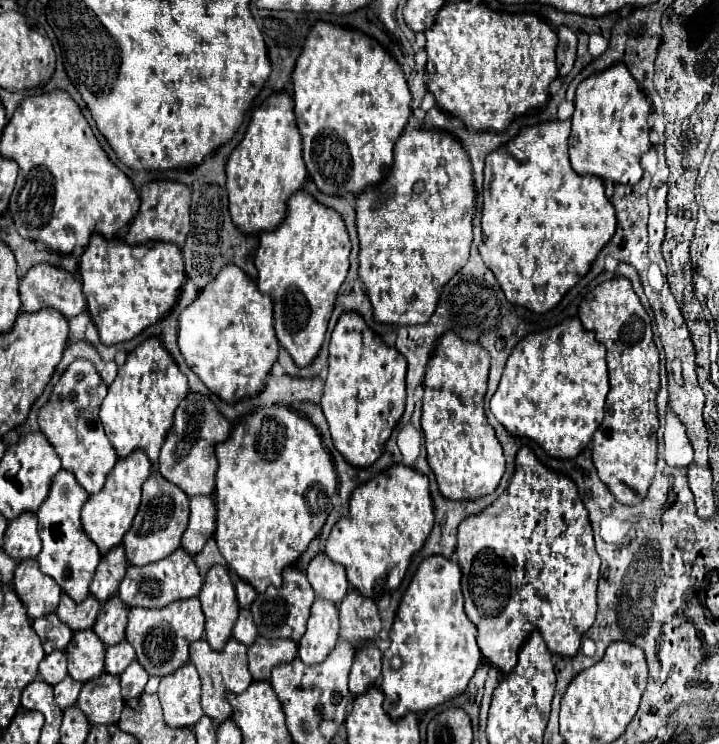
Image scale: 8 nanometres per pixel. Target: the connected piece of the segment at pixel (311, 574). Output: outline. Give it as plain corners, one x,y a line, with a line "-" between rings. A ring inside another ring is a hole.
317,554
309,562
305,574
315,596
333,604
339,604
349,590
345,568
341,568
341,564
333,564
325,554

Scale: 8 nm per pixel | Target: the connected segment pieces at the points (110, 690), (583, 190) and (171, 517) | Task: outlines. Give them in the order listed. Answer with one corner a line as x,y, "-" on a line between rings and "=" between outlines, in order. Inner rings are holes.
101,674
95,680
83,684
77,706
87,716
89,724
117,724
123,708
119,676
=
553,120
539,126
523,128
515,140
501,146
485,160
485,190
483,190
483,244
479,252
487,268
495,274
505,298
511,304
525,306
531,312
543,314
555,308
565,292
583,278
601,248
613,238
617,228
615,208
605,196
601,178
581,176
573,172
567,146
571,122
=
151,472
151,476
143,484
143,500
139,512
133,520
131,530
123,538
123,548
129,564
145,566
173,554
181,546
181,536
187,528
187,520
189,520
189,496
181,488
165,480
159,472

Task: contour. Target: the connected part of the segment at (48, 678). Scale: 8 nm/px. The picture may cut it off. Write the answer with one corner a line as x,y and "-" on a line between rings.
57,650
57,652
47,654
43,658
43,662
39,664
39,674
41,674
43,682
47,682
51,686
61,682
67,676
67,658
65,658
65,652

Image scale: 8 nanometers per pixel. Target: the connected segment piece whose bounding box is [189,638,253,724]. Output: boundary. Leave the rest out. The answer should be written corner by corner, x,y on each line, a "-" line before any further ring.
231,638
227,642
225,650
215,652
215,650
211,650
211,646
205,640
197,640
197,642
191,644
189,654
191,654
191,662
195,664
195,668
197,668
199,676
201,676
201,682
203,682
203,694
201,694
203,712
215,724
221,724
221,722
229,720
231,718
231,706
225,700
225,694
227,692
233,692
233,694
243,692
253,682
253,678
249,674
249,668
247,668
247,646

